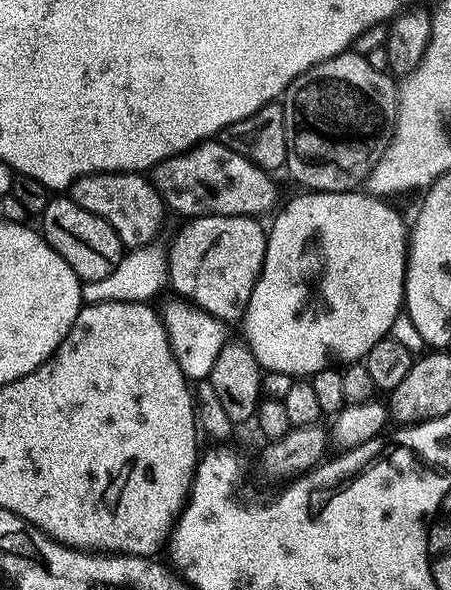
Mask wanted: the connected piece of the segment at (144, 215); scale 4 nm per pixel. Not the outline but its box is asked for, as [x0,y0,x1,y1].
[69,172,165,250]

